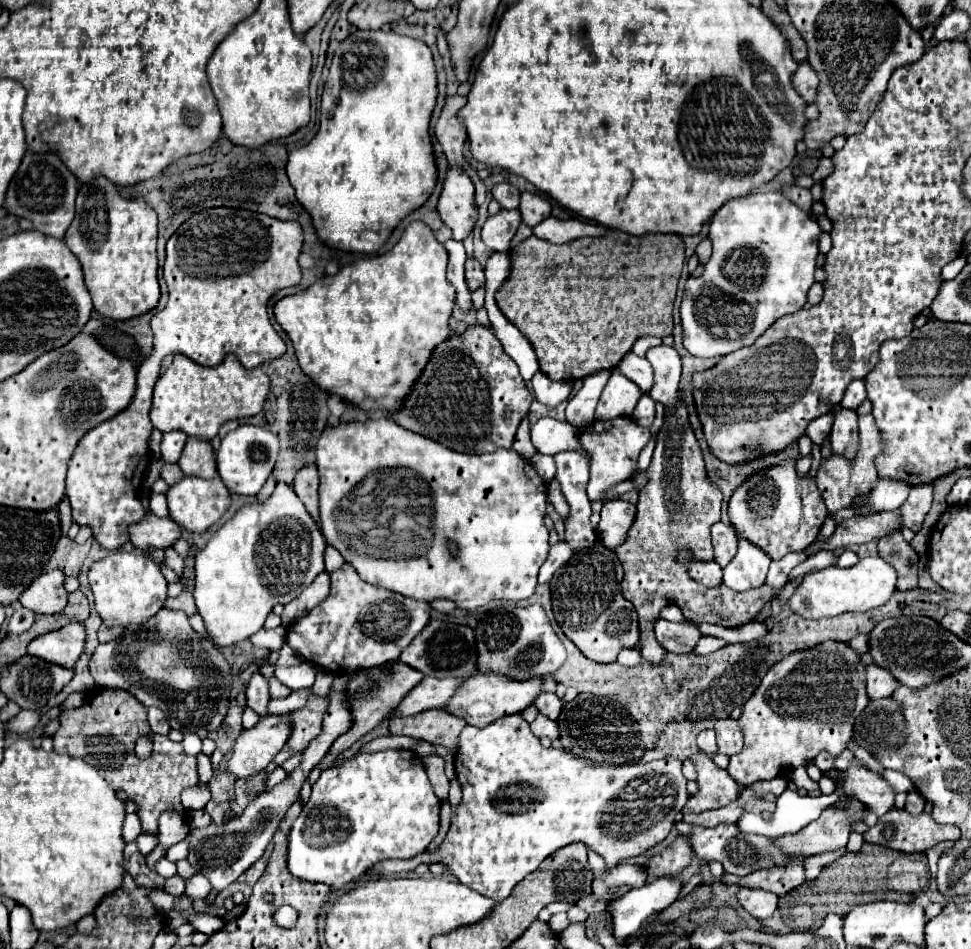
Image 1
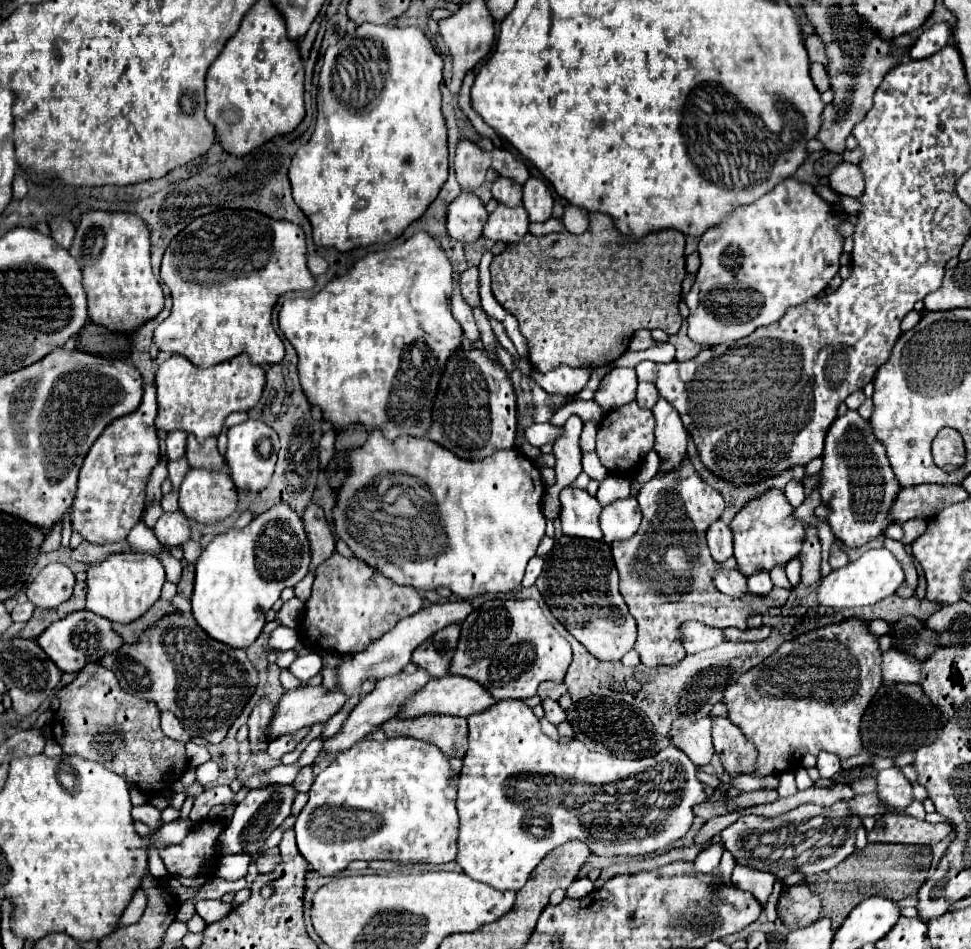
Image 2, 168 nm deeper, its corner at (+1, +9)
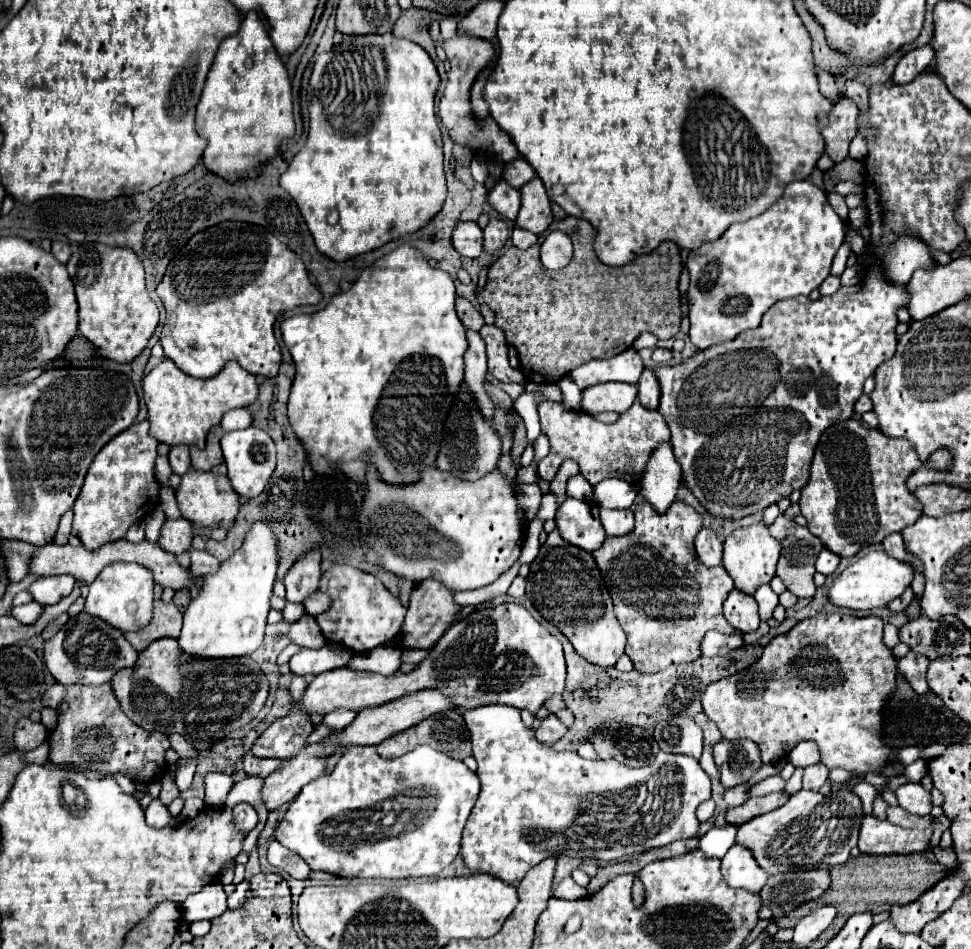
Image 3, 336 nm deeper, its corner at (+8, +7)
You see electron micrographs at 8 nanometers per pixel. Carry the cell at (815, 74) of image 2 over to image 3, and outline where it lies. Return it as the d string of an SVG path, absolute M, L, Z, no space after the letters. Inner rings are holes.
M818 70L818 86L820 86L820 92L822 92L826 98L830 98L830 100L840 98L840 90L838 90L834 78L832 78L828 72L824 72L824 70Z

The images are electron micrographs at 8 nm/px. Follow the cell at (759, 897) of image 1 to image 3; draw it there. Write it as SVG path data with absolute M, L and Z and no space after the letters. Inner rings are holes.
M734 844L722 858L722 876L732 888L742 888L752 894L760 894L768 882L768 874L756 866L756 860L744 846Z

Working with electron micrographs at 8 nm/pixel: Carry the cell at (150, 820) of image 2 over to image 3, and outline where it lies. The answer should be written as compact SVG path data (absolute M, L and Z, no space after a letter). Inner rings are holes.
M152 800L144 814L146 814L146 824L154 828L164 828L172 820L172 816L168 814L168 808L160 800Z

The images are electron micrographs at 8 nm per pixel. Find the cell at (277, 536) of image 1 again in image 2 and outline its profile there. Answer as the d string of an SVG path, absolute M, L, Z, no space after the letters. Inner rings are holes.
M277 504L253 518L243 530L229 528L203 548L195 564L193 618L211 638L233 648L247 648L259 638L265 614L279 600L281 590L303 580L309 562L311 552L303 520L287 504Z

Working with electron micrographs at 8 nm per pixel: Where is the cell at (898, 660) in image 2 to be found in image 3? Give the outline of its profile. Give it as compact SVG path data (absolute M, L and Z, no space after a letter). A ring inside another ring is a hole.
M908 652L904 658L898 658L898 672L910 682L910 686L918 692L924 694L928 692L926 684L926 668L928 668L928 658L918 656L914 652Z

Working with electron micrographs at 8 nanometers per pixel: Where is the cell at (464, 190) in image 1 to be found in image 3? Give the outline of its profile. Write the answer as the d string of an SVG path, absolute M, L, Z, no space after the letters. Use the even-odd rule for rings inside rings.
M458 220L452 232L452 244L460 256L478 258L482 254L482 228L474 220Z

